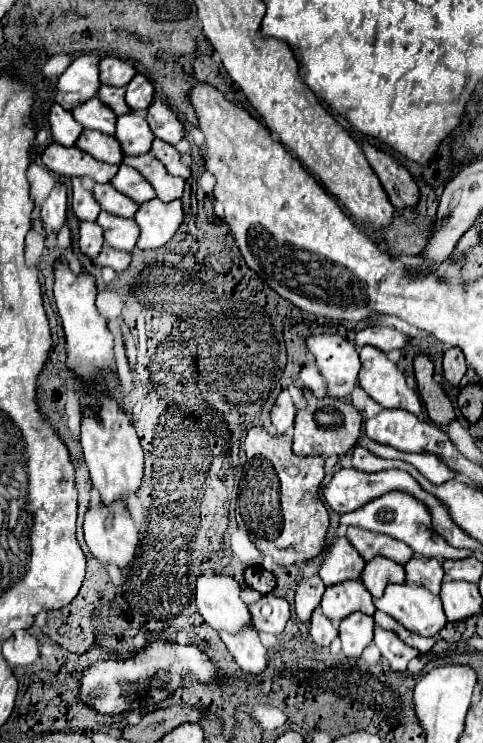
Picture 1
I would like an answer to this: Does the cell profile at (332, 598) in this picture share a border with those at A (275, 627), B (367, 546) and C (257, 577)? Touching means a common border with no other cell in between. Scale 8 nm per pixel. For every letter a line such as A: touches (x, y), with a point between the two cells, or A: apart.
A: apart
B: apart
C: apart

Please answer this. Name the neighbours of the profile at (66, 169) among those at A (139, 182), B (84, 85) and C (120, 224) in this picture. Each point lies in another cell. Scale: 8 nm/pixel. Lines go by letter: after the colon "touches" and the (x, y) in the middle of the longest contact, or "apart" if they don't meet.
A: touches (115, 174)
B: apart
C: apart

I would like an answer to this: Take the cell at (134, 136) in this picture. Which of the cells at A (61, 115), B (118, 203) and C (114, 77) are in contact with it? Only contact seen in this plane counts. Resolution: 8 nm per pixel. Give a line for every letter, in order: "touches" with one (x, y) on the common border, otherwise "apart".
A: apart
B: apart
C: apart

